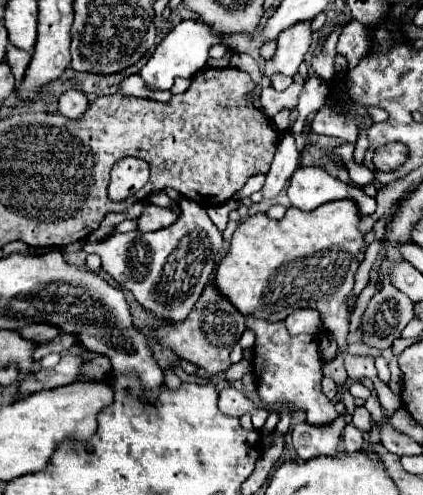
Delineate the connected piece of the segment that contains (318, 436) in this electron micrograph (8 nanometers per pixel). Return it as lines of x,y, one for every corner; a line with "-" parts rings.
336,404
338,418
334,420
334,424
326,424
326,428
316,428
314,424
298,424
292,428
290,438
292,444
300,456
300,460
310,460
316,456
334,456
338,442
340,442
340,432
346,424
344,413
346,408
343,404

